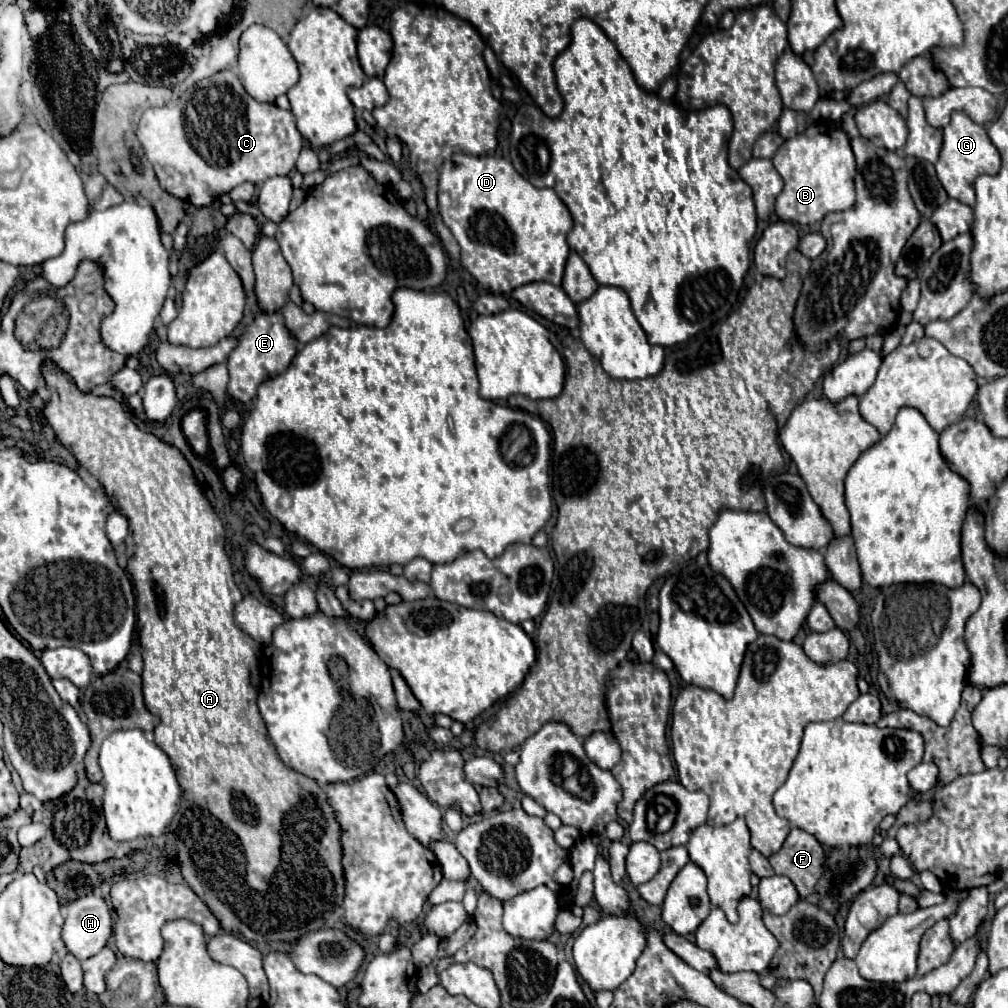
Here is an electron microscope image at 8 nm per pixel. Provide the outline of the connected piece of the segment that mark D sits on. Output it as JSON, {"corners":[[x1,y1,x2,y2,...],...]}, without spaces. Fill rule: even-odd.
{"corners":[[453,154,439,170,437,178,437,202,443,224,453,232,461,246,463,268,489,292,509,296,517,286,545,280,561,286,565,262,569,256,567,234,573,226,573,218,567,206,551,188,535,188,527,182,509,160,495,156,471,156]]}

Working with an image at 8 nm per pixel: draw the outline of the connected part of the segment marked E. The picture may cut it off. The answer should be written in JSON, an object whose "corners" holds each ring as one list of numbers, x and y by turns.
{"corners":[[281,312,275,314,259,314,253,318,253,322,245,328,241,334,241,340,237,348,227,358,227,370,229,370,229,384,227,392,237,402,251,402,257,396,257,388,261,382,265,382,271,376,277,376,287,370,289,362,295,356,295,342,291,332,287,330]]}

